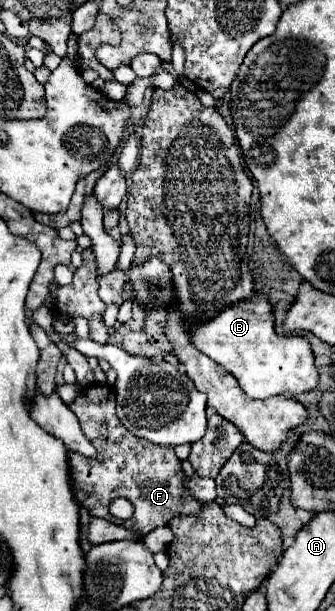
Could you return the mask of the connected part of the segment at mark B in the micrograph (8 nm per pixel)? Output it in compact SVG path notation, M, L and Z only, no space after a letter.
M252 295L228 309L216 319L190 327L194 345L210 359L230 371L246 395L266 399L272 395L296 397L318 387L318 367L306 337L280 337L274 331L274 315L264 295Z

